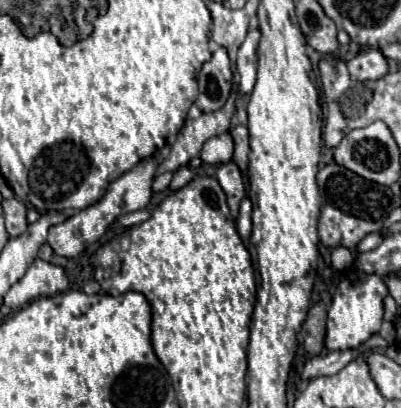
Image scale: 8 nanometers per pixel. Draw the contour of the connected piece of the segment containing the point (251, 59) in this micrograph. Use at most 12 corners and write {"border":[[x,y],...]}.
{"border":[[250,31],[238,51],[240,93],[256,85],[256,47],[260,31]]}

